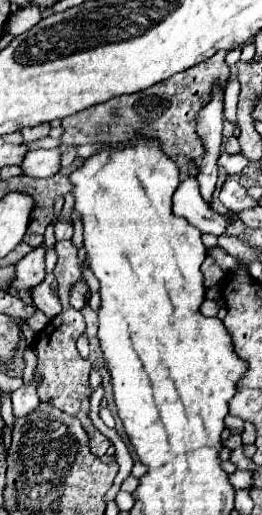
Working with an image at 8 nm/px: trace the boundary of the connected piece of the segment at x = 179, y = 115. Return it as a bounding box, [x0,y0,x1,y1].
[63,53,229,159]

